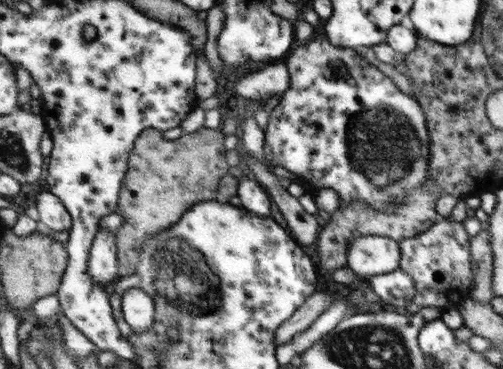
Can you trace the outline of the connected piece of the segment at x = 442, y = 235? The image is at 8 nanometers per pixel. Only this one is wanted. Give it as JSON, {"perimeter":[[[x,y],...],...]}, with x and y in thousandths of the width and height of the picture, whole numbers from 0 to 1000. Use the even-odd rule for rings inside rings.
{"perimeter":[[[875,588],[859,612],[823,637],[819,645],[801,645],[793,653],[797,737],[817,751],[825,794],[797,846],[821,851],[839,832],[869,832],[891,840],[932,805],[934,767],[940,734],[932,707],[932,642],[920,626],[917,602]]]}

